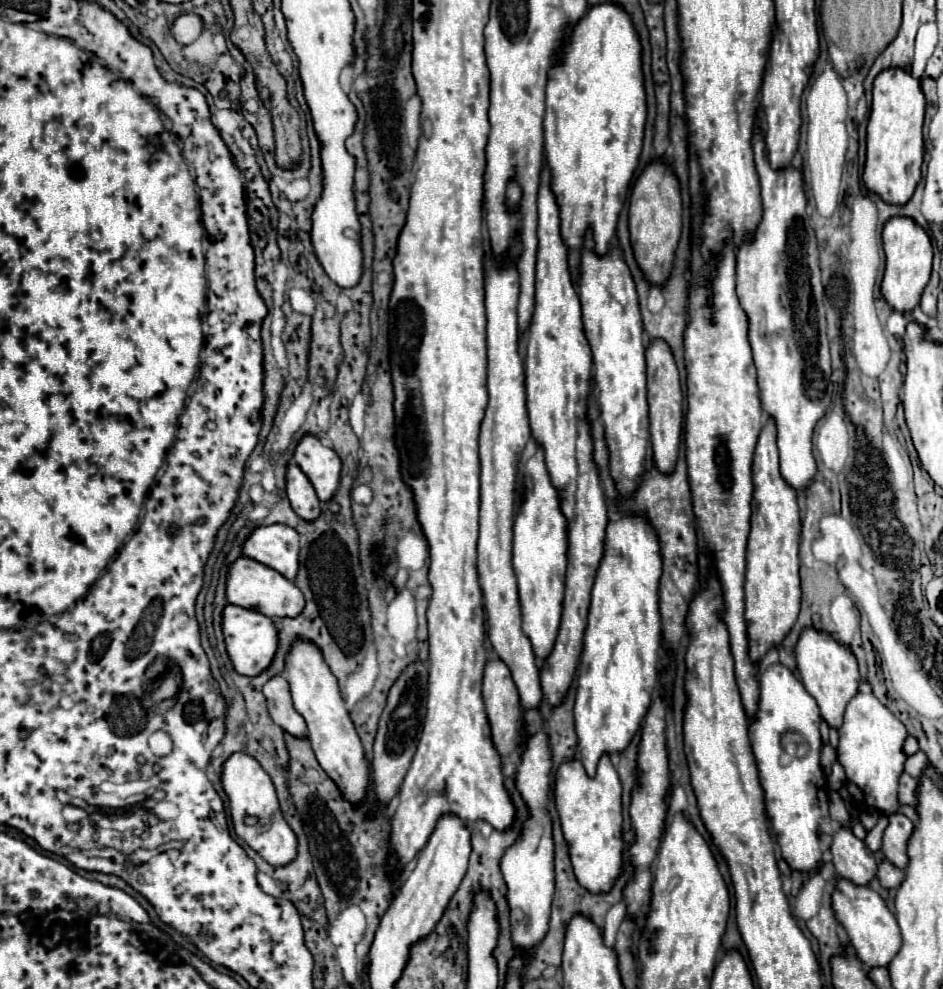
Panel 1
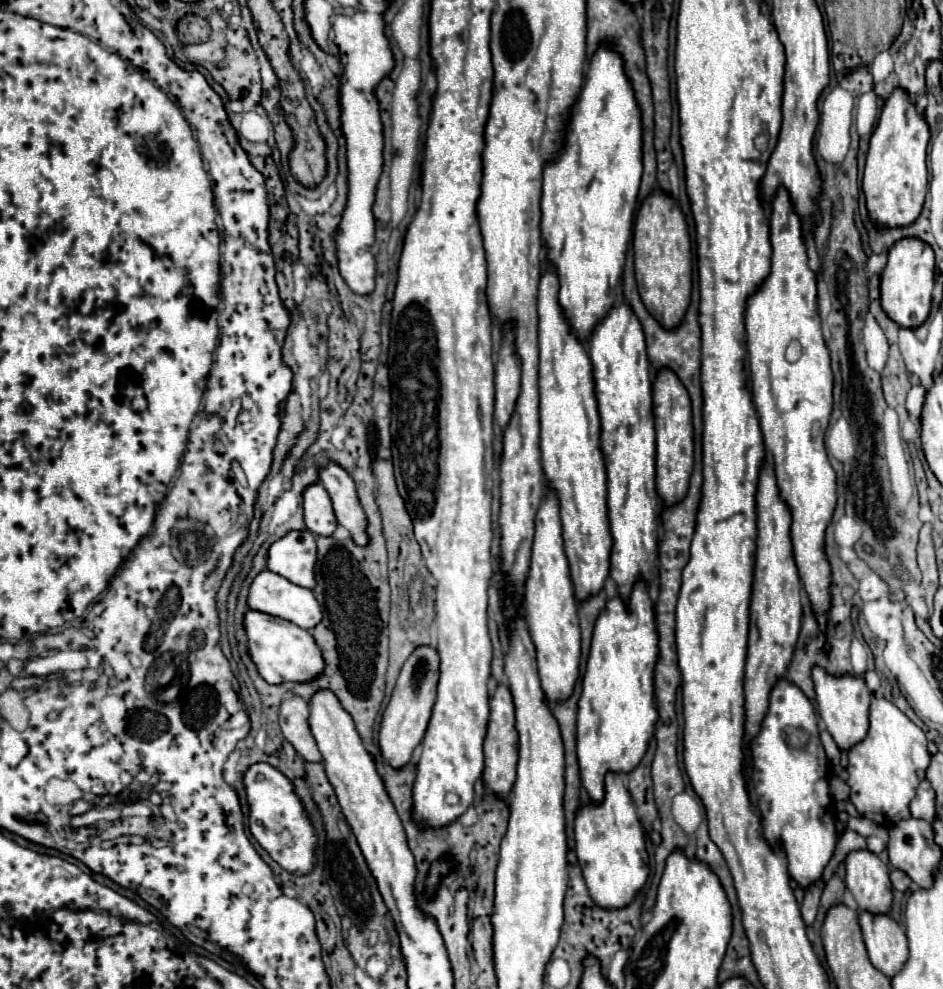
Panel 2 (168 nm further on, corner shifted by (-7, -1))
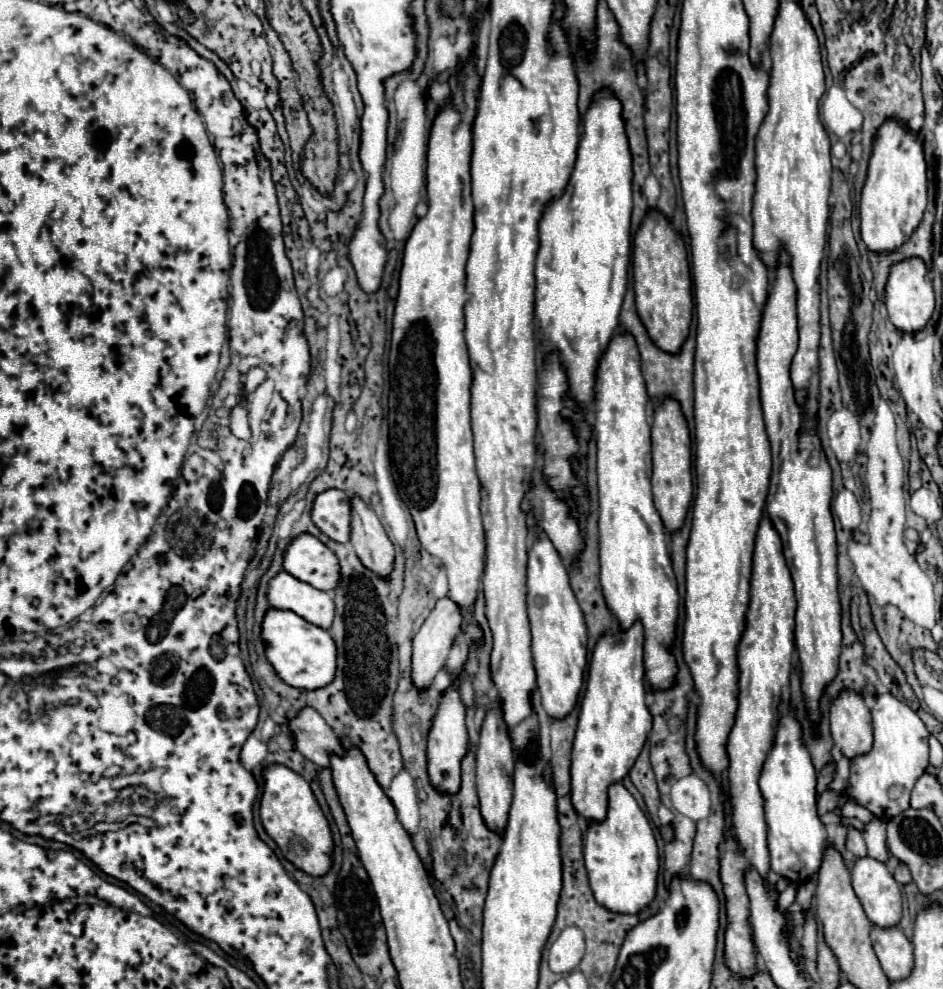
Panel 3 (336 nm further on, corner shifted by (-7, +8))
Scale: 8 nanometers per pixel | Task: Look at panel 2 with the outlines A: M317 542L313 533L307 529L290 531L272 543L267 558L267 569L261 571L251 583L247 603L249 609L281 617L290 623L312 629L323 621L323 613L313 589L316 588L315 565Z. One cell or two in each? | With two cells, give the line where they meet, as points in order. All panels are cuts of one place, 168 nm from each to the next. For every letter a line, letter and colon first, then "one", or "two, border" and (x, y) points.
A: two, border (267, 568), (296, 584), (312, 590)

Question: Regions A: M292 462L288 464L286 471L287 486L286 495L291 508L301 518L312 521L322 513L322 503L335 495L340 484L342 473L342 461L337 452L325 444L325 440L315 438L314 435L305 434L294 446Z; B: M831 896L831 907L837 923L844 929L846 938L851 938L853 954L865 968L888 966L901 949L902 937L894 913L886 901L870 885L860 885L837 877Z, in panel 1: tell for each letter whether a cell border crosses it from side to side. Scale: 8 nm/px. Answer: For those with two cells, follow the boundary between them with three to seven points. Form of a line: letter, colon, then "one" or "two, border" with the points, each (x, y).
A: two, border (292, 462), (298, 465), (322, 502)
B: one

